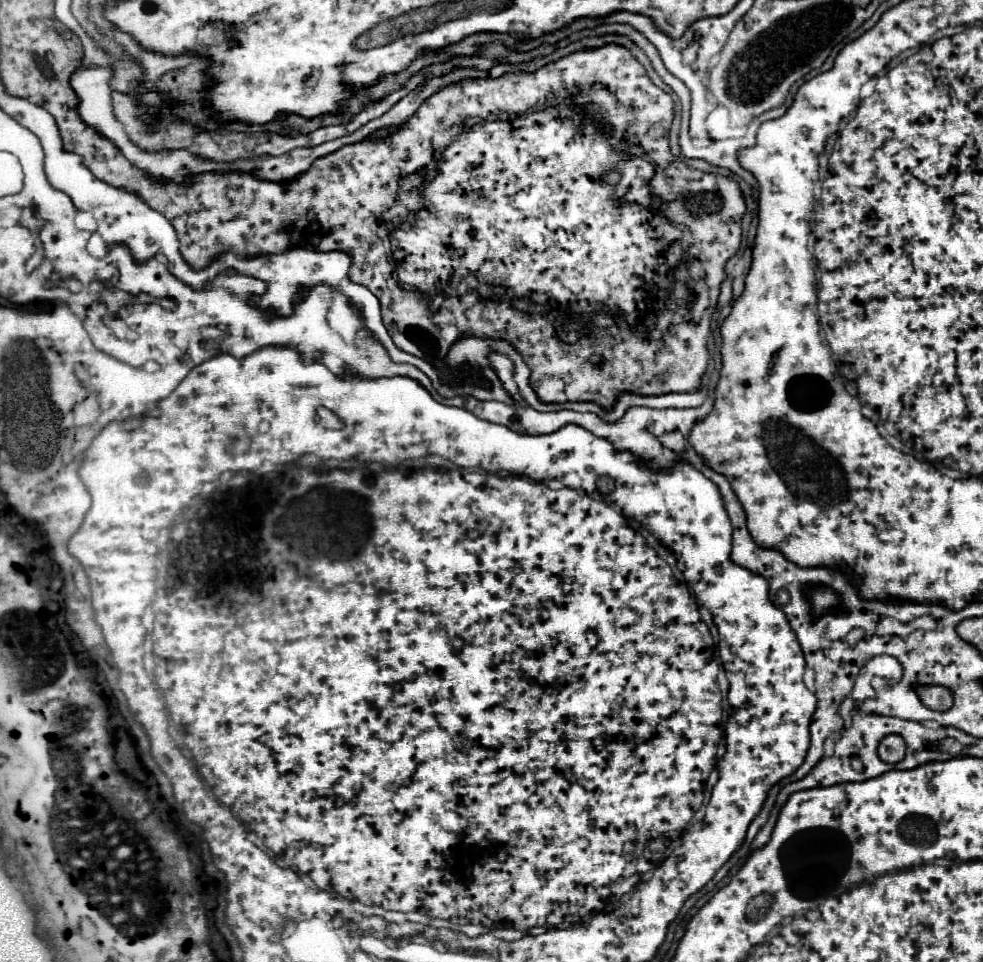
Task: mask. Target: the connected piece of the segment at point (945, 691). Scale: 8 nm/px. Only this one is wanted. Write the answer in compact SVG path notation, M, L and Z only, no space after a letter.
M920 686L916 692L930 710L948 710L952 706L952 690L946 686Z

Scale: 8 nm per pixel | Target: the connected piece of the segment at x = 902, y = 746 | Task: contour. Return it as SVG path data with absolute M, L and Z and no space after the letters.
M890 734L886 736L880 746L878 746L878 756L884 760L884 762L900 762L904 758L904 752L906 752L906 742L902 736L898 734Z

